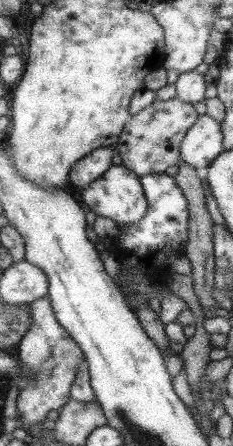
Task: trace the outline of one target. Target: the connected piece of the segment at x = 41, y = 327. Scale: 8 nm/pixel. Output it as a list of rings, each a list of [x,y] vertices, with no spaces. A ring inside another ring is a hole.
[[[41,297],[30,302],[28,318],[30,326],[17,344],[17,357],[27,366],[27,380],[31,382],[18,392],[16,398],[16,420],[23,424],[23,429],[29,424],[41,423],[49,410],[57,411],[69,402],[69,388],[75,378],[75,370],[79,362],[84,360],[81,349],[54,318],[49,299]]]

